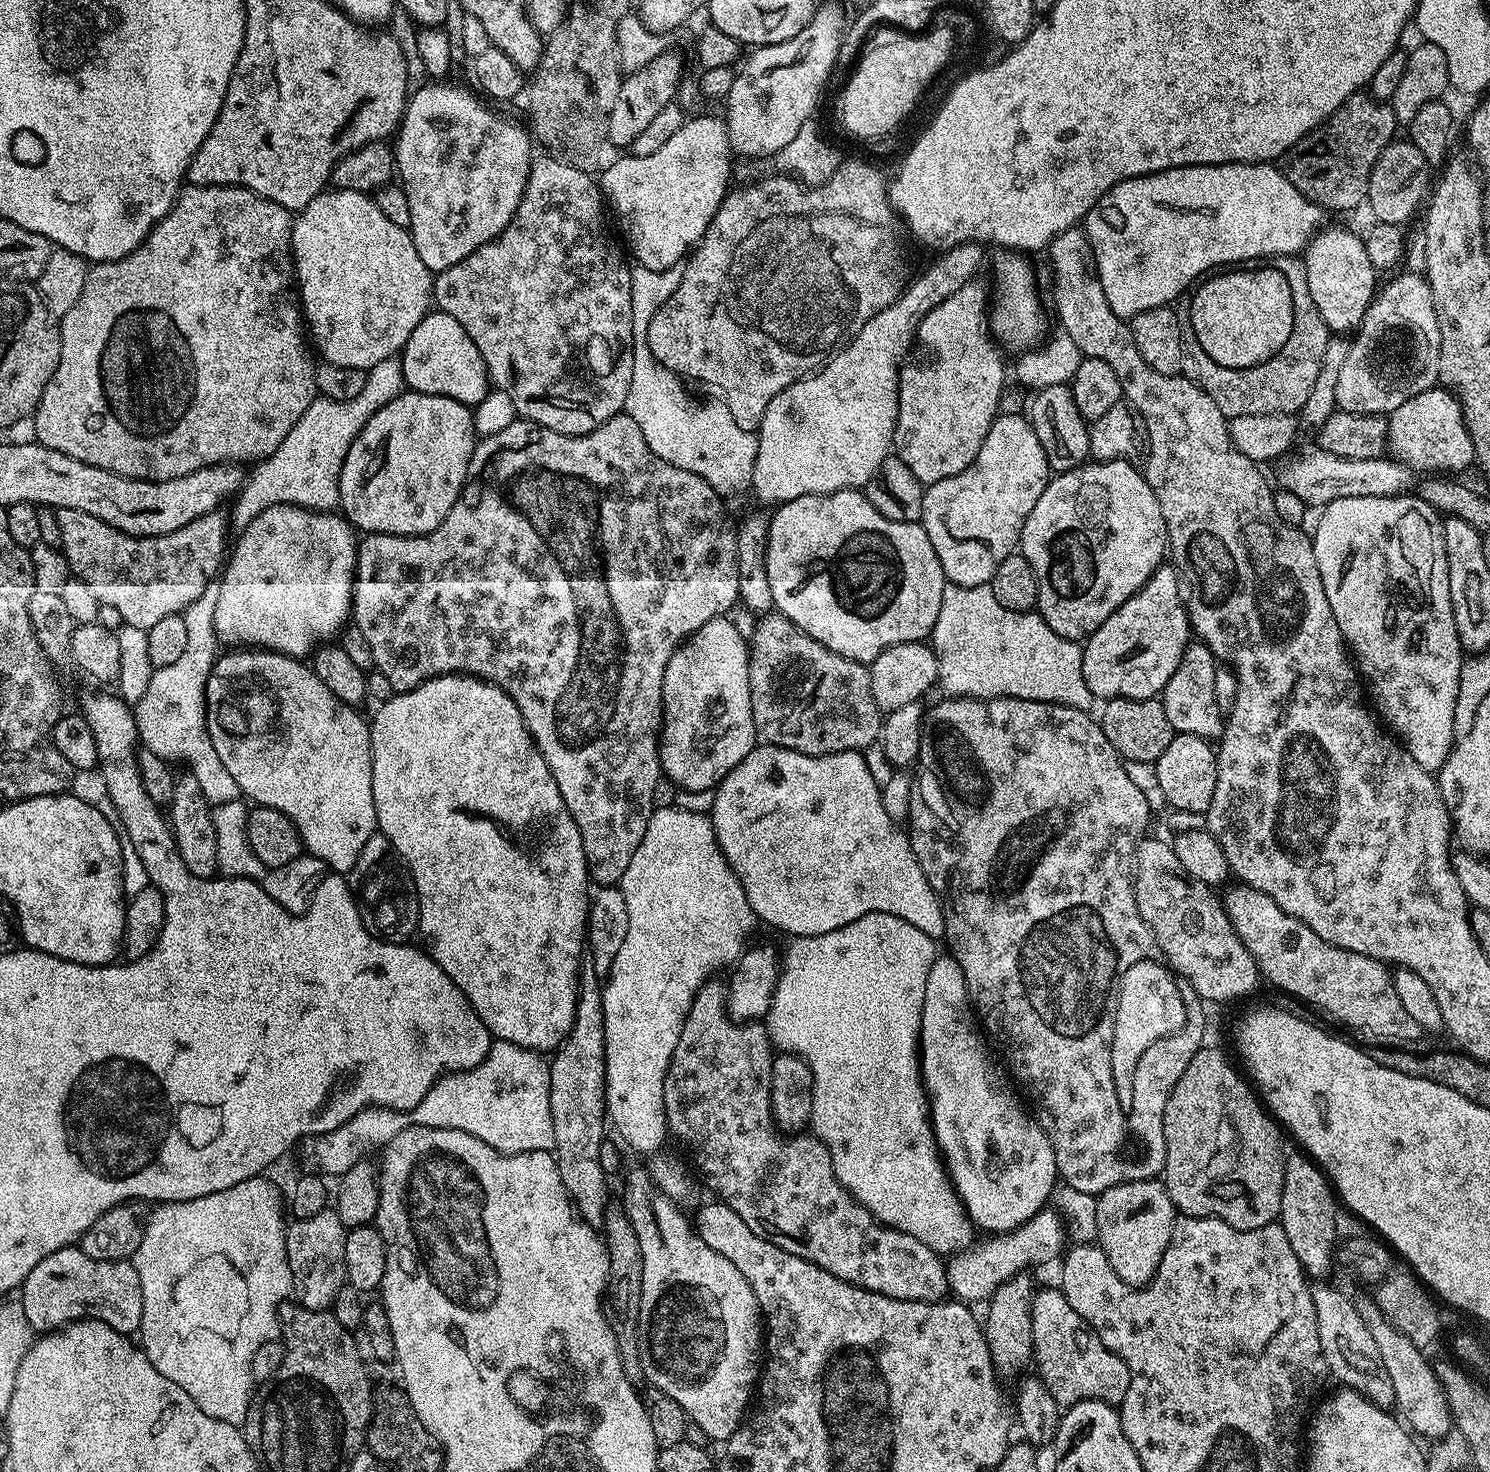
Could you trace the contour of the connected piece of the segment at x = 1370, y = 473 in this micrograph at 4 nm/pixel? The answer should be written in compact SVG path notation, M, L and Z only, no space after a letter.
M1313 450L1288 464L1283 487L1289 488L1302 502L1313 509L1323 509L1324 505L1338 498L1370 498L1371 496L1398 496L1409 491L1413 469L1391 458L1338 458L1338 454Z

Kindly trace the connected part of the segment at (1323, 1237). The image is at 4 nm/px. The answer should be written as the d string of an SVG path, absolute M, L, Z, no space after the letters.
M1289 1153L1284 1161L1282 1206L1278 1222L1282 1225L1290 1246L1293 1247L1295 1257L1303 1266L1305 1275L1316 1282L1329 1279L1328 1276L1332 1268L1334 1269L1335 1249L1338 1244L1338 1239L1336 1240L1336 1204L1338 1208L1335 1193L1327 1175L1319 1168L1319 1165L1303 1153L1301 1155Z

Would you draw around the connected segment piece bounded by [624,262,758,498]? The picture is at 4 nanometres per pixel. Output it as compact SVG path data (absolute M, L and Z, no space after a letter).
M677 263L666 270L650 270L639 266L632 268L630 278L630 310L632 311L632 353L634 354L634 374L630 374L630 390L626 394L624 412L634 422L638 422L638 430L642 430L642 438L646 438L646 446L658 454L670 466L678 466L682 470L690 470L690 474L698 474L721 497L736 496L739 492L747 493L752 487L754 462L758 454L756 432L742 430L738 422L734 422L734 414L723 402L716 404L692 404L688 392L684 389L685 381L677 373L671 372L662 362L654 358L648 345L648 327L650 318L658 312L661 306L678 290L678 282L682 282L684 264Z

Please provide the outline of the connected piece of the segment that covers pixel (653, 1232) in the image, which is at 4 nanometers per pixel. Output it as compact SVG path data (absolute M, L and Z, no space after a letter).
M647 1167L632 1168L628 1172L628 1181L624 1184L624 1203L622 1209L630 1220L630 1225L634 1228L638 1238L638 1246L642 1248L642 1294L640 1295L640 1365L644 1368L645 1381L651 1387L662 1390L662 1394L670 1394L678 1406L689 1418L691 1423L697 1424L702 1430L706 1430L709 1441L727 1442L738 1430L746 1413L750 1408L750 1401L754 1396L754 1389L758 1384L758 1365L762 1360L762 1317L760 1307L754 1298L754 1290L746 1278L742 1278L742 1273L734 1266L734 1262L722 1258L718 1250L710 1250L706 1242L690 1227L690 1220L679 1212L681 1210L675 1200L672 1200L664 1192L657 1188L657 1184L652 1180L652 1175Z

